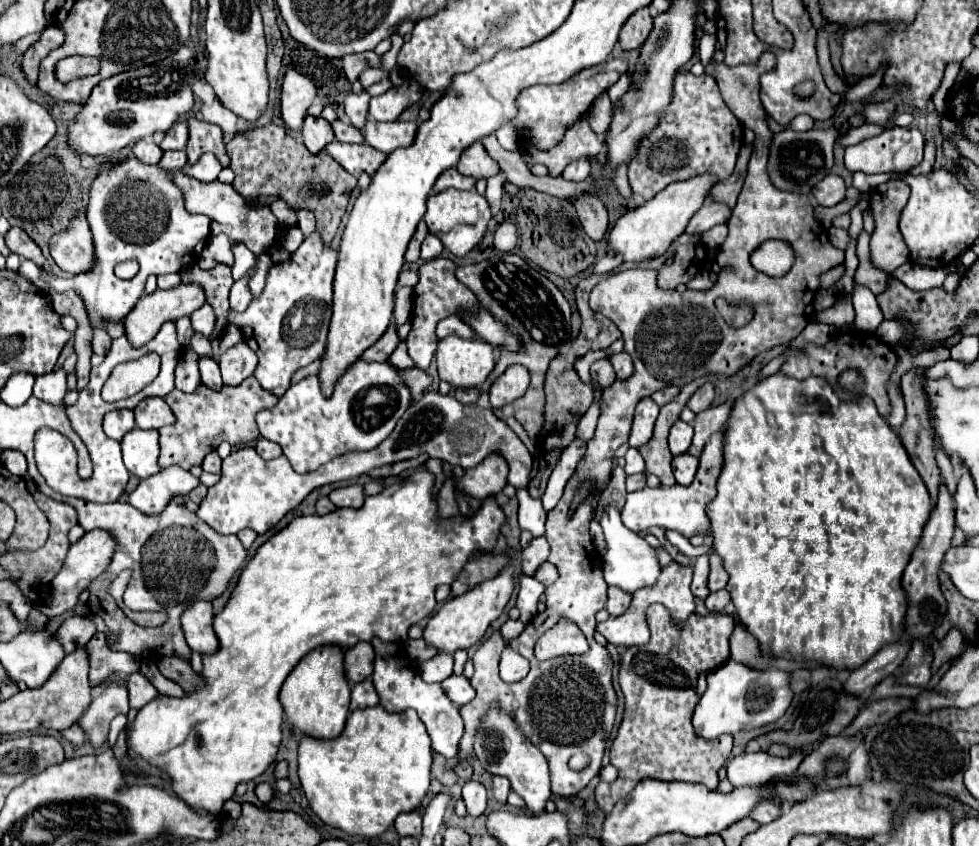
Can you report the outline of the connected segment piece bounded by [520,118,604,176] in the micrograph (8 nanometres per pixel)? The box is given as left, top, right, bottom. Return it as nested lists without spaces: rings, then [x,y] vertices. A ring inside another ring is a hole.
[[[582,118],[580,122],[574,122],[564,138],[552,148],[552,150],[532,150],[532,154],[524,154],[520,150],[524,162],[528,166],[544,164],[550,170],[550,176],[560,176],[562,170],[576,158],[590,158],[598,156],[604,150],[604,144],[598,140],[598,136],[592,132],[588,122]]]

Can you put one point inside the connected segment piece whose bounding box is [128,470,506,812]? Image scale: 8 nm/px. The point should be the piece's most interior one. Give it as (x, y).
(333, 580)

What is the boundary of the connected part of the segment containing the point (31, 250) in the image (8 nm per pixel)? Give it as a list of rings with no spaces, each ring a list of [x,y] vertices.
[[[18,226],[10,228],[8,234],[6,234],[6,246],[16,252],[18,256],[24,256],[28,260],[34,260],[39,266],[44,265],[44,256],[40,252],[40,248],[36,246],[36,242]]]

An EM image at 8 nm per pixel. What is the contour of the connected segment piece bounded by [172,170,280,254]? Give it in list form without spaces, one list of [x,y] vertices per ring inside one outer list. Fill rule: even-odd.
[[[180,170],[172,172],[172,180],[182,190],[184,204],[186,204],[188,212],[206,214],[212,220],[218,220],[224,226],[224,234],[230,240],[238,240],[238,242],[246,244],[248,250],[252,250],[254,254],[262,254],[268,246],[274,244],[280,228],[278,228],[276,216],[270,212],[268,206],[264,206],[264,208],[248,208],[244,198],[234,190],[234,186],[232,184],[222,184],[220,180],[200,182],[200,180],[196,180],[196,178],[180,172]]]

